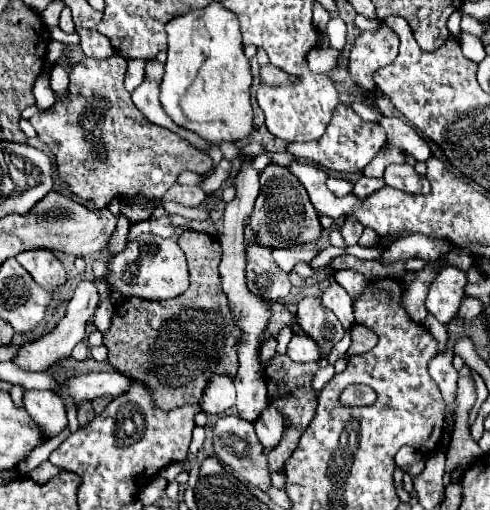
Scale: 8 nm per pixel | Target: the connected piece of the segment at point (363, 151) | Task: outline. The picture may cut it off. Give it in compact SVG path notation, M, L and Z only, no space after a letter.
M339 104L337 110L333 112L333 118L329 122L329 128L325 130L325 136L317 142L289 142L285 152L297 156L297 158L307 158L323 168L335 170L335 172L361 172L375 156L377 152L385 146L385 130L377 122L365 122L361 120L349 104Z

